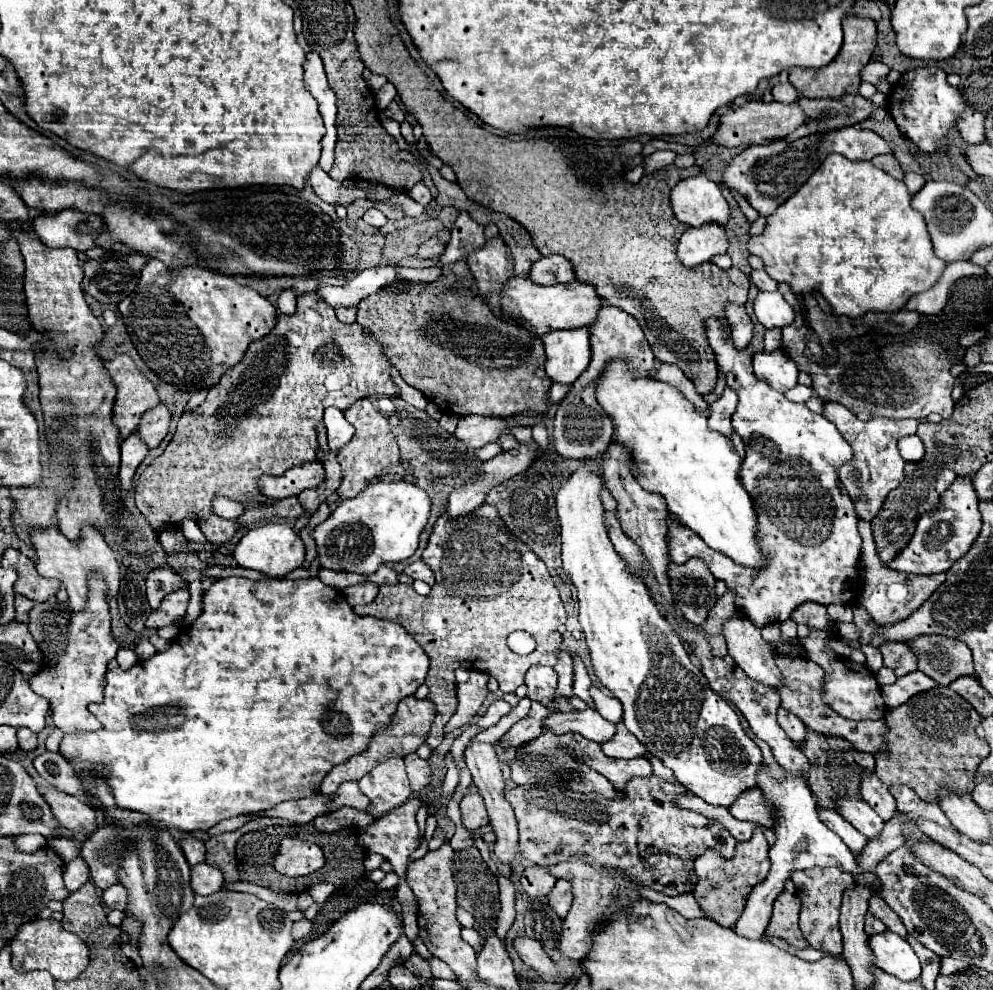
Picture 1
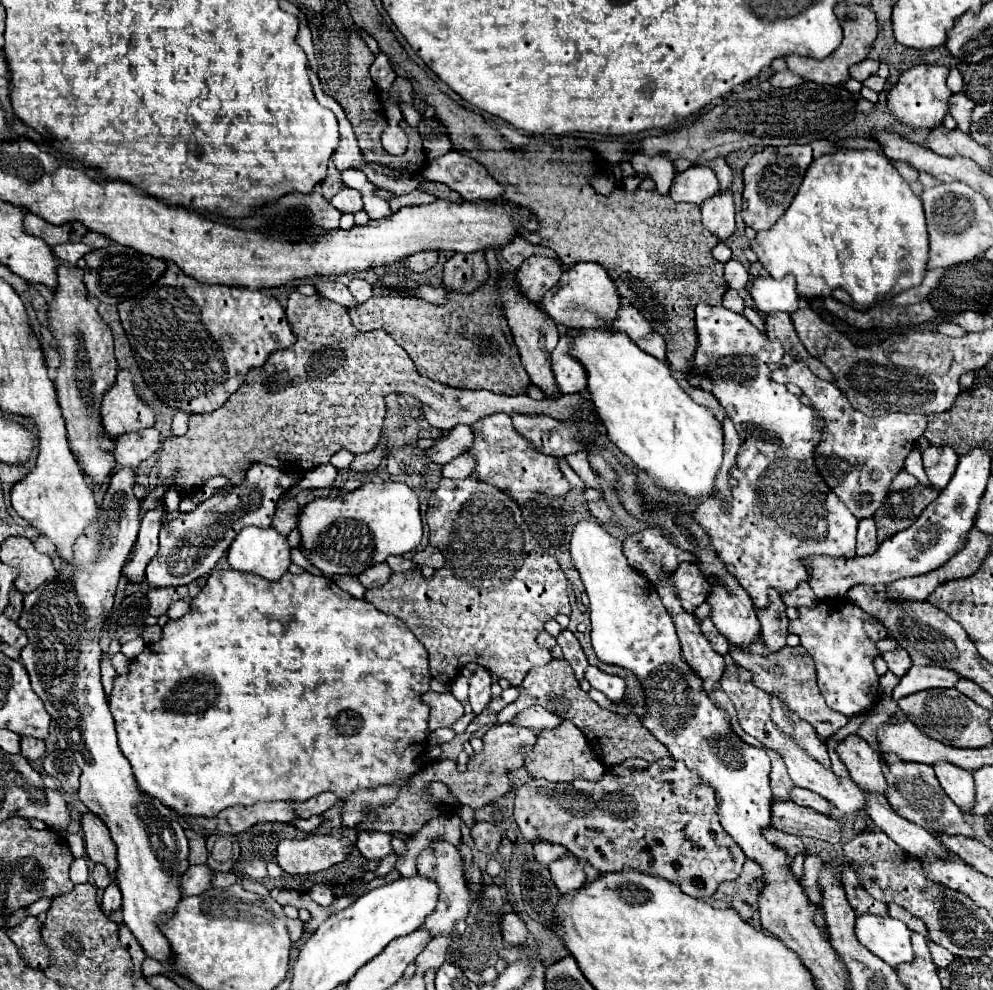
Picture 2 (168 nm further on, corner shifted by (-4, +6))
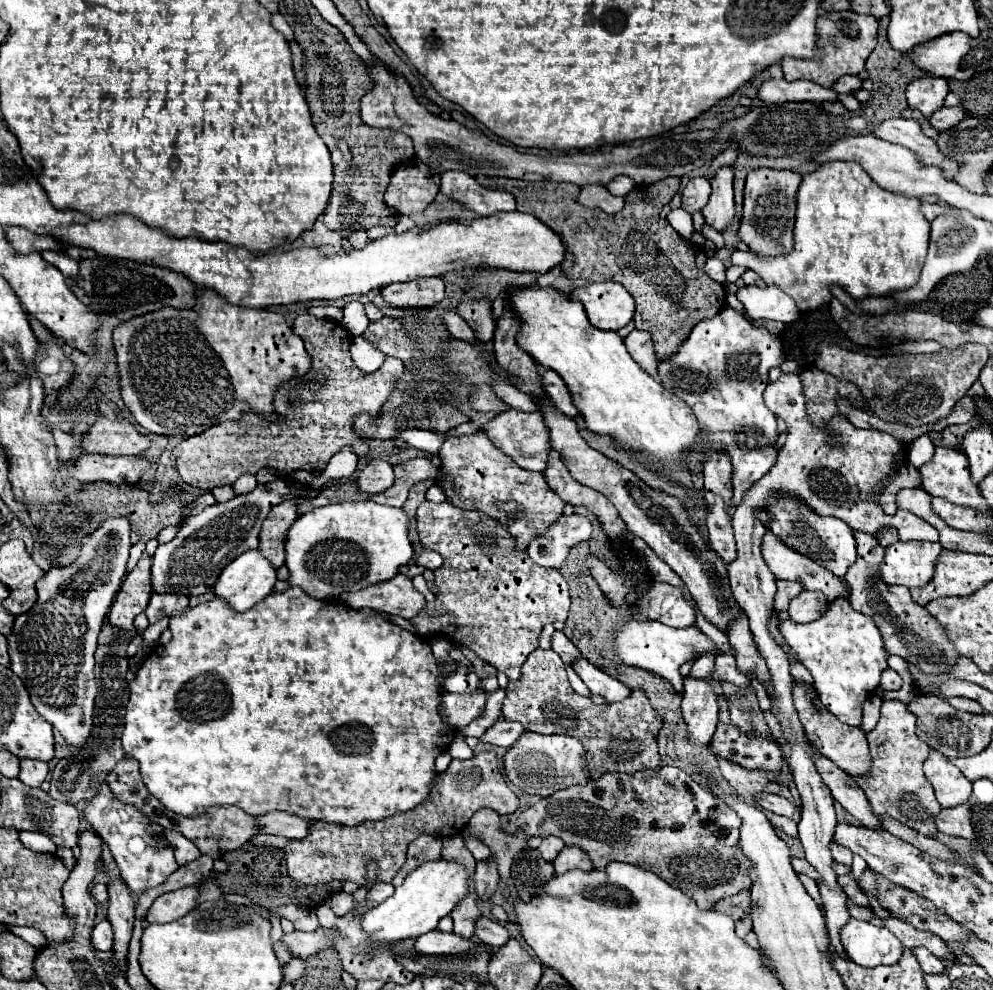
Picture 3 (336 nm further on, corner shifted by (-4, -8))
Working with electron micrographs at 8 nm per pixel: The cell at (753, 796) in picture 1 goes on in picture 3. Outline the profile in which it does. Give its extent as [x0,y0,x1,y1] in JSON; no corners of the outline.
[829,840,853,866]

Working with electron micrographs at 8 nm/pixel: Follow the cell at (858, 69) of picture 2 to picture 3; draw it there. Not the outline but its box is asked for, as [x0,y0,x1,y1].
[833,76,863,94]

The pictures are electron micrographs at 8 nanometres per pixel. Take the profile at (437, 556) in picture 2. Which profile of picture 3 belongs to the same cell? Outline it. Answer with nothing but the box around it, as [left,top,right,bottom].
[417,552,441,570]

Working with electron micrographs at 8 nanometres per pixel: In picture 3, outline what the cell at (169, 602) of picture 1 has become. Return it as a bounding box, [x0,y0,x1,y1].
[145,594,189,624]

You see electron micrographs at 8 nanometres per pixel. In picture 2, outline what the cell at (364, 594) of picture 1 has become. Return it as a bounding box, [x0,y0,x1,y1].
[359,562,391,588]

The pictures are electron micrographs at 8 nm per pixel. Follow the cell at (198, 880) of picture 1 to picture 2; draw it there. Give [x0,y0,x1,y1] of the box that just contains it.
[181,864,211,896]

